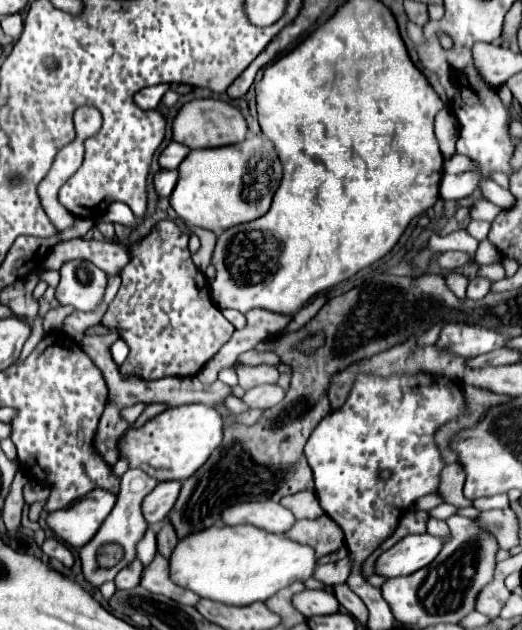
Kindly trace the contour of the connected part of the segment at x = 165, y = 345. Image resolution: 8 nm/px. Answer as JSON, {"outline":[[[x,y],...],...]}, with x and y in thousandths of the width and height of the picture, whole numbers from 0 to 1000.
{"outline":[[[307,349],[276,378],[249,387],[249,406],[253,413],[230,435],[234,454],[195,505],[195,514],[222,524],[249,552],[245,568],[226,587],[241,597],[264,597],[272,603],[375,597],[387,581],[441,540],[448,517],[406,483],[402,457],[391,435],[375,422],[368,422],[368,410],[360,400],[360,368],[352,368],[330,349]]]}

